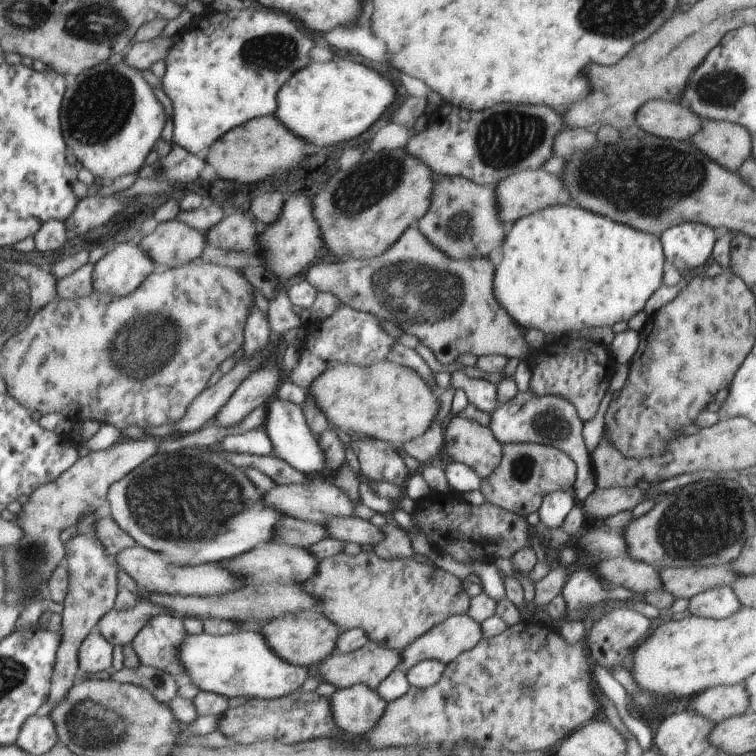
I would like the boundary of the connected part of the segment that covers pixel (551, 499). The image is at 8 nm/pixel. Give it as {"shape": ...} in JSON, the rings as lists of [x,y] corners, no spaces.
{"shape":[[[572,489],[547,494],[537,510],[540,523],[548,529],[561,527],[566,515],[574,508],[577,502],[578,499],[574,496]]]}

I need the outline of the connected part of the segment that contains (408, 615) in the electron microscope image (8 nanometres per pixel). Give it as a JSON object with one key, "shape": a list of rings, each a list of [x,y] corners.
{"shape":[[[374,551],[361,552],[355,556],[338,553],[331,557],[319,560],[318,570],[312,578],[300,583],[302,590],[316,596],[320,603],[317,609],[338,626],[338,630],[346,632],[353,628],[364,630],[370,642],[381,644],[388,650],[404,650],[410,642],[426,634],[436,624],[444,622],[446,618],[454,615],[467,614],[470,608],[470,597],[464,588],[464,580],[454,574],[444,571],[423,557],[399,558],[384,560],[378,558]]]}

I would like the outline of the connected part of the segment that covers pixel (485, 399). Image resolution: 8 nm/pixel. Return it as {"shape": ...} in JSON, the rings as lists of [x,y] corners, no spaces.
{"shape":[[[456,370],[451,373],[449,386],[464,390],[468,402],[474,404],[482,412],[492,414],[500,405],[497,385],[483,378],[466,377],[464,370]]]}

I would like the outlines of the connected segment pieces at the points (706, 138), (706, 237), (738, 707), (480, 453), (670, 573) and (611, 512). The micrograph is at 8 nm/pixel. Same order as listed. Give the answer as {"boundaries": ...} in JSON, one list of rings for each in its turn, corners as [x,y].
{"boundaries":[[[[702,119],[702,128],[689,139],[696,150],[701,150],[714,162],[723,166],[727,171],[737,172],[747,158],[751,157],[751,134],[740,124],[733,122]]],[[[683,222],[664,230],[660,242],[667,268],[674,267],[682,273],[706,264],[718,235],[711,226],[695,222]]],[[[743,682],[734,686],[709,688],[691,699],[686,710],[702,718],[708,718],[713,725],[728,717],[732,718],[748,712],[748,704],[750,704],[750,696]]],[[[464,414],[450,417],[444,430],[443,461],[456,461],[470,466],[481,478],[491,476],[502,458],[501,442],[490,427],[466,418]]],[[[730,563],[720,566],[695,566],[683,567],[664,567],[658,569],[660,580],[662,580],[662,590],[672,594],[674,598],[690,599],[698,593],[710,590],[714,587],[732,584],[741,576],[732,570]]],[[[596,488],[587,497],[579,499],[584,508],[586,518],[603,519],[610,518],[622,511],[632,511],[633,508],[644,501],[646,491],[634,488]]]]}

